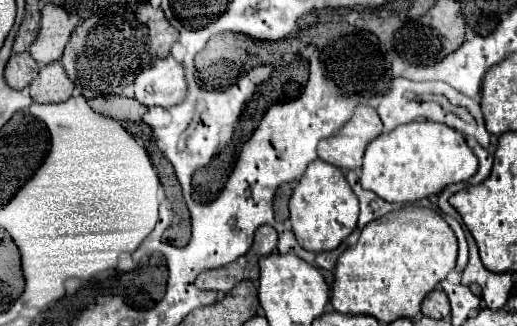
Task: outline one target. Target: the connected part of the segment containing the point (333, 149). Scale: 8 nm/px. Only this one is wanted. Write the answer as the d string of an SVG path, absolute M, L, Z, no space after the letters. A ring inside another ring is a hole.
M357 105L351 119L337 133L319 141L319 159L339 169L357 169L361 165L367 143L381 131L383 123L377 111L367 105Z

